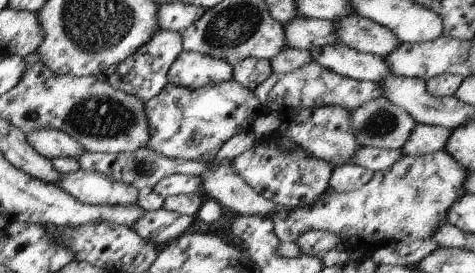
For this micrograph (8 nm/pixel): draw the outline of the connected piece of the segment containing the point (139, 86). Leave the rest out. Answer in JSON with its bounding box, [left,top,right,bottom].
[101,29,182,101]

